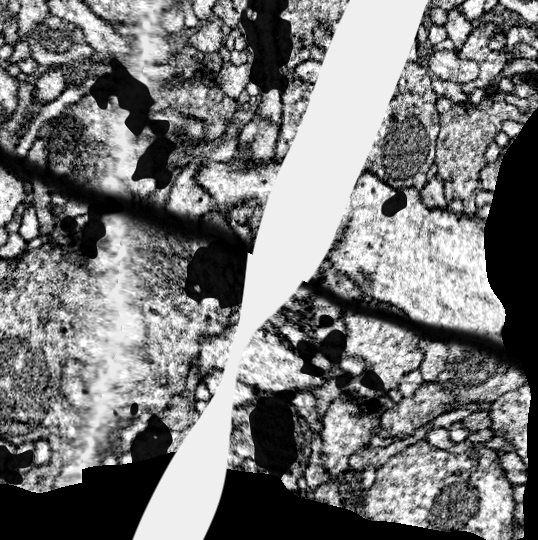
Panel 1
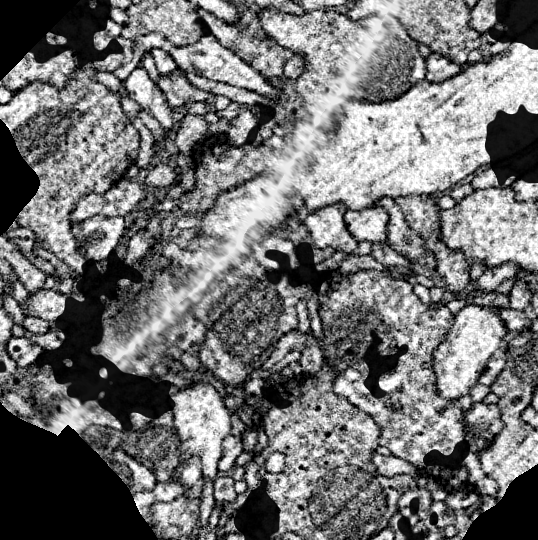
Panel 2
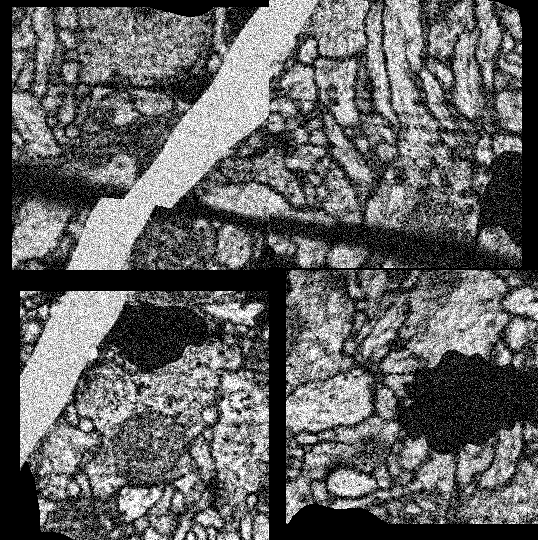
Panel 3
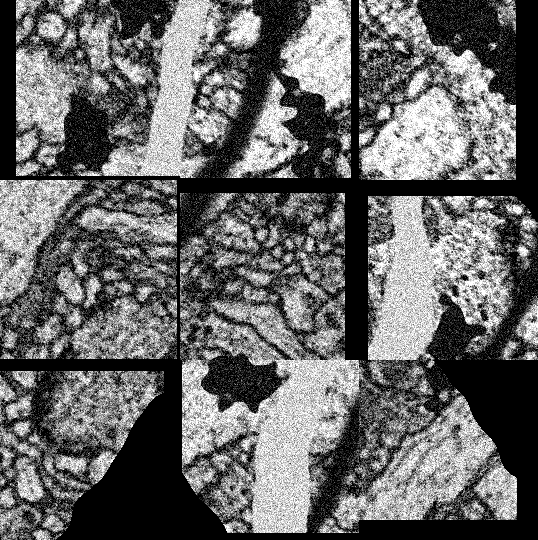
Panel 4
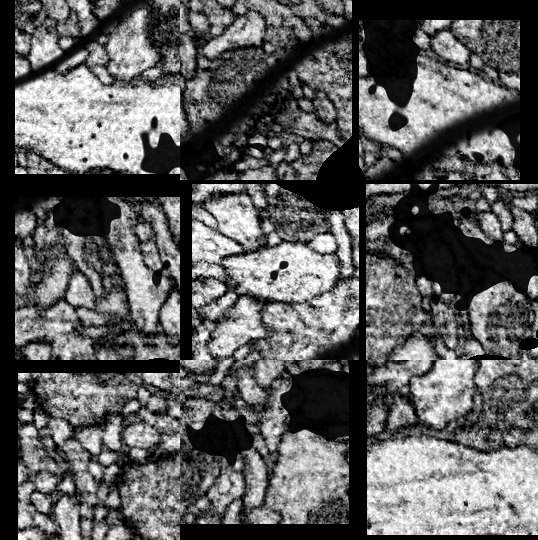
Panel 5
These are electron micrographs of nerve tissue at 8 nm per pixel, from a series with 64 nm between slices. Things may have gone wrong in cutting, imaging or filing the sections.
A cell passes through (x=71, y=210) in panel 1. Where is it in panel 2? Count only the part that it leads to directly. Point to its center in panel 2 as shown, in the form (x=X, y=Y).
(x=285, y=344)

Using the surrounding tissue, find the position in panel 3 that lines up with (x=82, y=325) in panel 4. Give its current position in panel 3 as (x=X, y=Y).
(x=132, y=87)

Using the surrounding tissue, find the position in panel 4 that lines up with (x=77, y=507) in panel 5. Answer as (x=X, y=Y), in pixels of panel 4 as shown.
(x=33, y=477)

